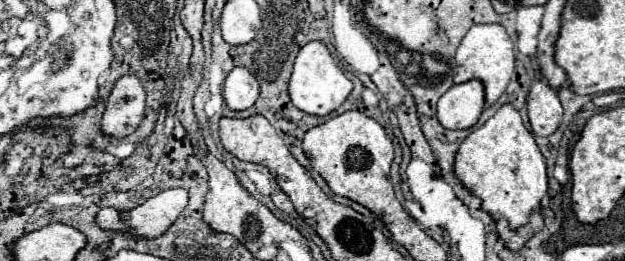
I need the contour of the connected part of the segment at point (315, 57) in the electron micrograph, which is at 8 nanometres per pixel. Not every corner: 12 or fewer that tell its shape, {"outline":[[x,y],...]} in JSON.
{"outline":[[323,42],[295,58],[289,98],[305,114],[327,116],[353,82]]}

